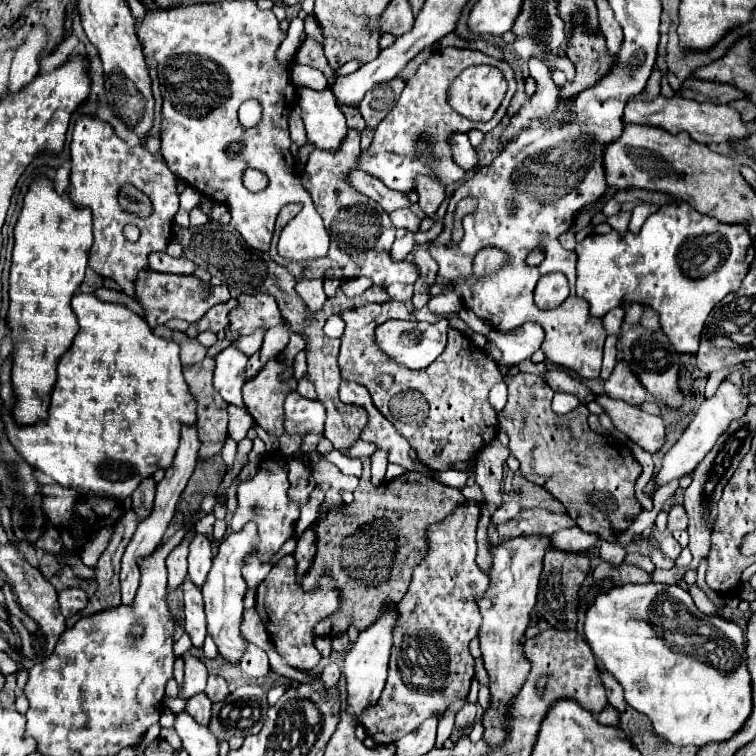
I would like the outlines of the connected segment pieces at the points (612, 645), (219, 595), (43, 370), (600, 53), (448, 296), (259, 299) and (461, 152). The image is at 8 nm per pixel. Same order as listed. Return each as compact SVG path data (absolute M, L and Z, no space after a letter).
M637 583L637 585L619 585L597 595L593 605L585 611L585 627L583 627L585 639L593 655L597 657L601 669L611 673L619 681L619 685L625 689L627 703L651 719L653 729L659 737L667 739L671 745L677 745L677 747L683 747L683 745L701 747L709 741L725 741L743 727L743 723L751 713L751 679L743 659L745 655L743 631L739 625L725 621L721 617L721 635L741 655L741 661L731 671L721 671L719 665L713 665L713 663L719 663L717 651L721 651L721 647L711 637L697 635L695 643L685 645L685 643L675 643L671 639L665 639L651 629L649 609L653 601L665 591L667 591L667 585L663 583L645 583L645 585Z
M245 523L241 531L231 533L223 539L223 543L217 549L217 555L213 557L213 567L207 575L207 581L201 587L205 599L205 613L207 613L207 631L213 635L219 653L229 663L239 663L245 651L245 639L241 637L239 631L241 615L243 615L243 597L247 593L243 567L245 567L245 559L251 553L255 553L255 549L257 549L257 527L253 527L253 523Z
M37 177L29 185L29 191L23 201L23 209L19 215L19 221L15 225L15 247L13 247L13 263L11 263L11 275L9 275L9 327L13 329L13 387L17 391L17 403L13 409L13 417L17 423L29 425L37 419L47 417L49 407L49 393L55 385L55 365L61 353L67 351L67 347L73 343L73 337L79 331L75 313L71 309L71 297L79 289L87 261L89 251L93 245L93 233L91 233L91 211L77 207L69 193L57 193L53 187L53 181L47 177Z
M583 13L573 15L573 33L567 41L567 57L575 63L577 73L571 83L563 85L565 97L581 93L585 87L593 87L599 83L609 69L613 69L613 63L617 61L615 55L609 55L605 47L605 39L601 35L589 35L585 27L587 17Z
M439 293L439 295L433 295L429 299L427 307L435 315L445 315L445 313L457 313L463 307L463 303L455 293L443 293L443 295Z
M265 293L239 295L237 307L229 311L229 331L235 331L239 335L251 335L257 329L267 331L277 325L289 327L273 295L265 295Z
M463 133L453 135L453 139L449 141L449 145L451 145L453 161L455 161L459 167L463 167L465 171L469 171L471 167L477 165L477 157L475 157L475 151L473 151L473 147L471 147L467 135L463 135Z

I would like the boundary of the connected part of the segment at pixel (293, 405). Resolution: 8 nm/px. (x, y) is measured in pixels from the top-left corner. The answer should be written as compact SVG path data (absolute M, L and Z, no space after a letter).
M291 391L285 399L285 433L287 435L323 435L325 407L319 401L301 397Z

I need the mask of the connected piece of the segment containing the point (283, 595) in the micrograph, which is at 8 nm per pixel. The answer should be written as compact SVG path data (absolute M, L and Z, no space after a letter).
M287 555L277 561L271 573L257 587L257 611L269 631L271 641L275 643L277 653L295 669L311 671L319 665L321 653L313 645L313 627L337 611L339 591L335 583L325 575L319 587L311 593L305 593L295 581L295 561L293 555Z

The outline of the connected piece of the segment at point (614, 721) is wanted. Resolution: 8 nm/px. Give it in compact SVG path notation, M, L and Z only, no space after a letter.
M605 707L599 715L597 715L597 721L603 723L603 725L619 725L619 713L613 709L613 707Z

